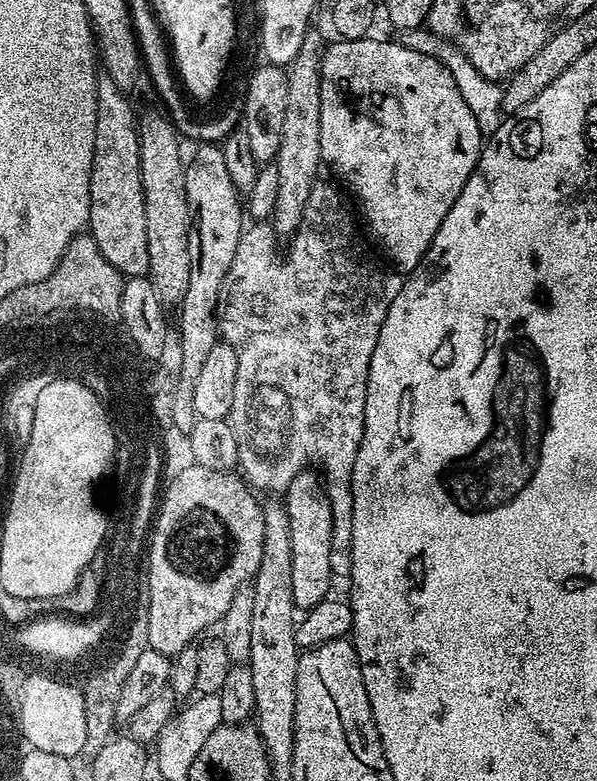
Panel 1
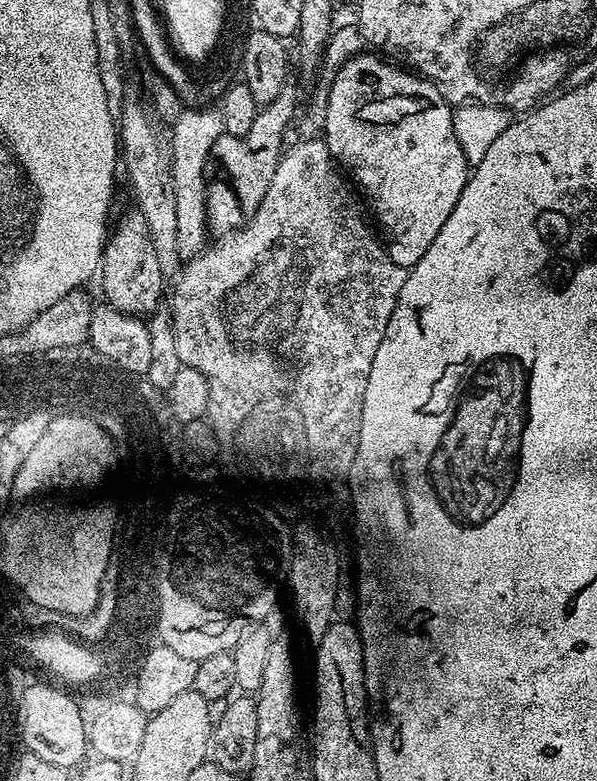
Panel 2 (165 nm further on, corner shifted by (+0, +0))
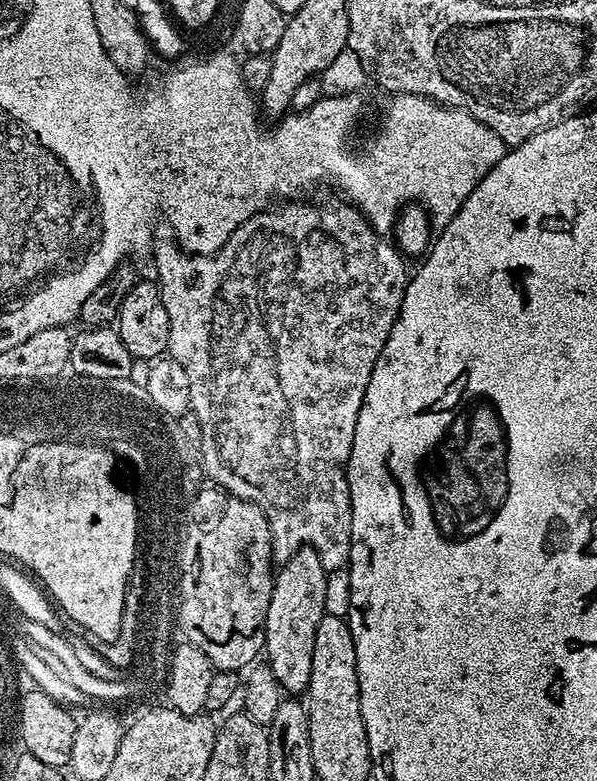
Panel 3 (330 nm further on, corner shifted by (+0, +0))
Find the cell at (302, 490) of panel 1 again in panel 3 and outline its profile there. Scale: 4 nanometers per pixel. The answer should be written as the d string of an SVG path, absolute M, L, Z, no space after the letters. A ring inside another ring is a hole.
M300 548L285 564L279 565L272 582L270 606L266 610L266 626L264 627L264 652L268 660L267 667L274 670L274 678L278 678L281 689L288 694L307 693L310 682L310 666L314 666L314 634L318 634L318 622L325 616L326 578L329 569L322 566L322 558L315 548Z

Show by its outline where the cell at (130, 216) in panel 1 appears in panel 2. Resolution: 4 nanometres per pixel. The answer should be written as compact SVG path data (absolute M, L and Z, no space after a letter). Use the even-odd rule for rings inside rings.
M139 210L124 212L116 220L112 233L107 233L102 244L98 265L98 280L104 291L103 299L112 307L130 312L133 316L147 317L161 305L160 294L164 288L164 272L160 269L161 253L156 251L150 226Z

